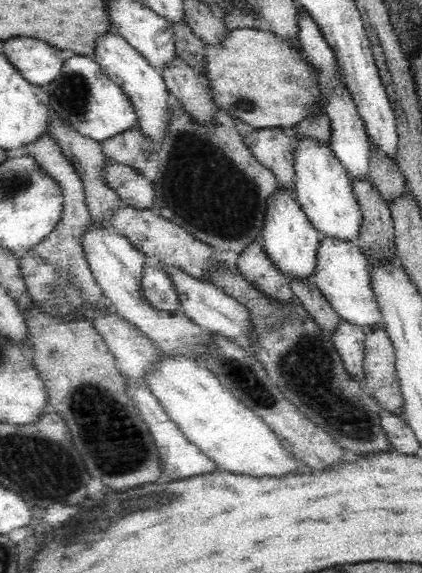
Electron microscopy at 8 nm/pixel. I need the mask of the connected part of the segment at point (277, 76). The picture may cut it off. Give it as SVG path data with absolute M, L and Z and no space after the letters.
M254 27L234 28L215 43L206 43L203 77L207 93L225 116L236 117L255 130L264 127L292 129L306 117L308 107L321 99L314 70L298 52L271 31Z

